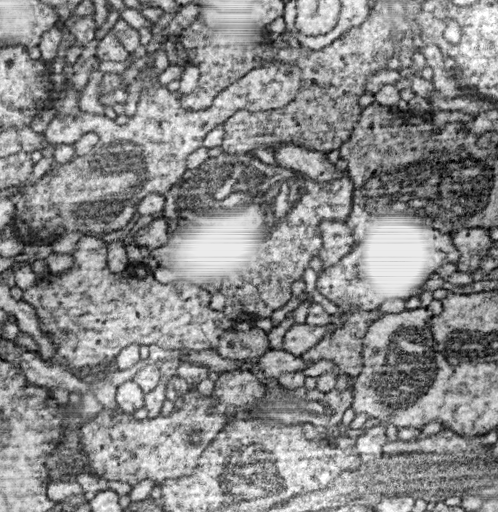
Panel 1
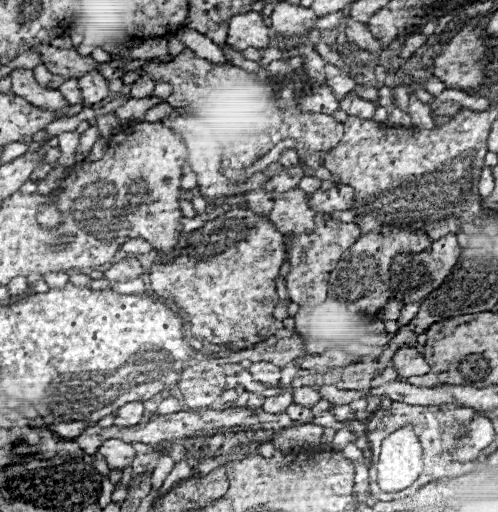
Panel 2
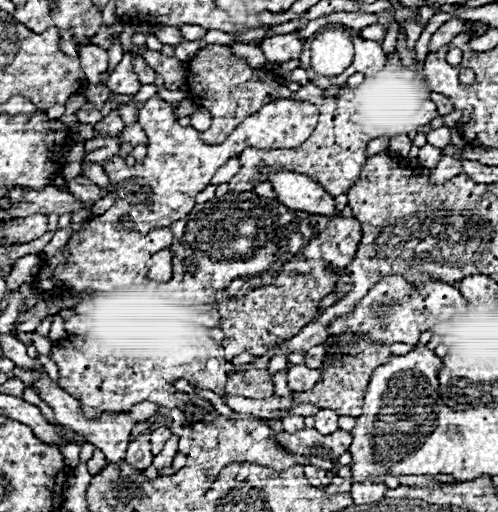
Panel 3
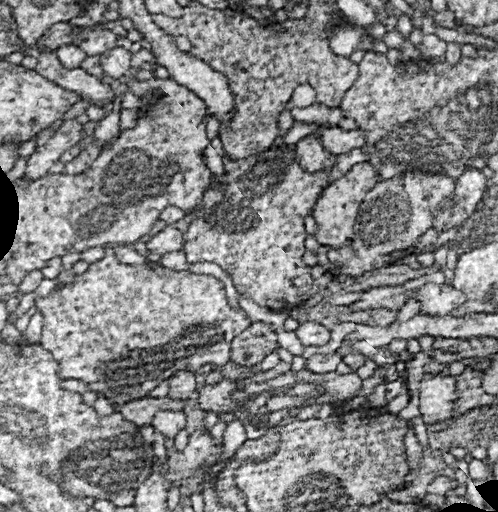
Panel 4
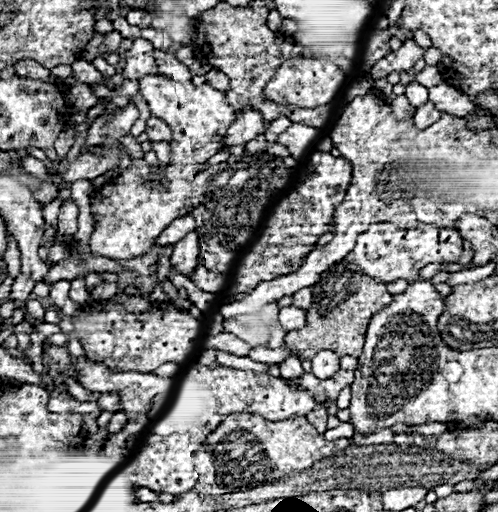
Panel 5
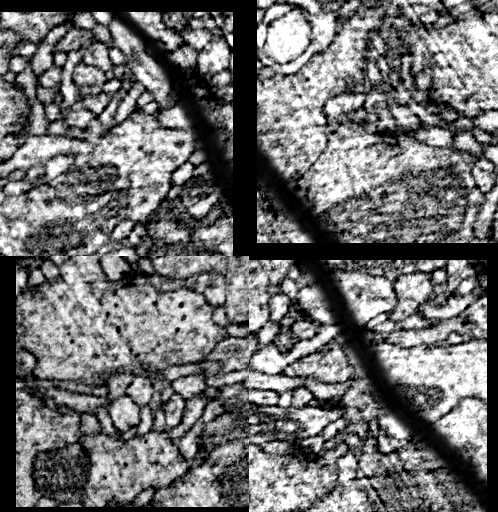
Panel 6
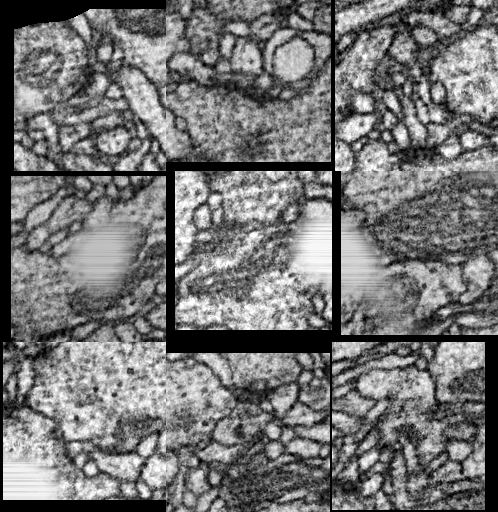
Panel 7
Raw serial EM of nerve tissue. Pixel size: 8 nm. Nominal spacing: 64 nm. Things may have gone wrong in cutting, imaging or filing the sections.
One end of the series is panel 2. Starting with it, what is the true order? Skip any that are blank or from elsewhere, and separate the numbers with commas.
2, 4, 7, 6, 1, 3, 5

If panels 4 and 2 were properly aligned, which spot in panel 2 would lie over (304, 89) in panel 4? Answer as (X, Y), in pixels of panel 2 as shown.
(287, 144)

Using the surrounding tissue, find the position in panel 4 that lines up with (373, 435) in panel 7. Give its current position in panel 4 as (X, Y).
(391, 348)

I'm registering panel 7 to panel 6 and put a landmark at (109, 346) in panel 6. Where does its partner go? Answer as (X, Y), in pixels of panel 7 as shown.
(133, 398)

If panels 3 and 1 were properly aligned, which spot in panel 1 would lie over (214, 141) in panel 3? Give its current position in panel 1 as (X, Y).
(204, 103)

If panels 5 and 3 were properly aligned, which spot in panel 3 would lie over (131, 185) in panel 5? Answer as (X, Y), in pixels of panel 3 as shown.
(119, 221)

